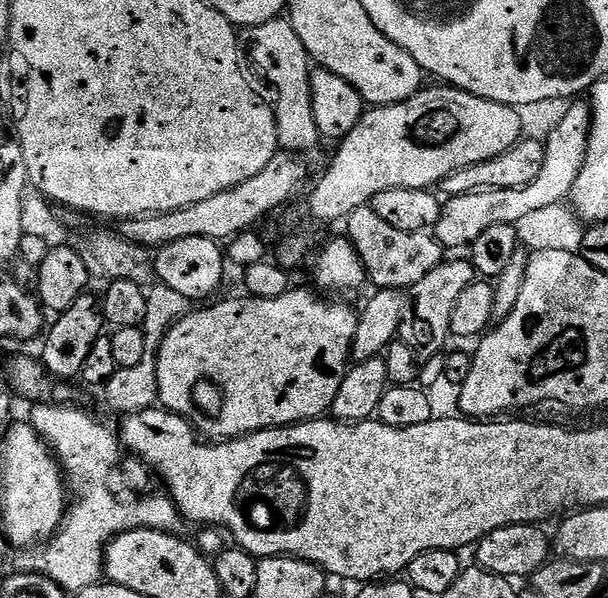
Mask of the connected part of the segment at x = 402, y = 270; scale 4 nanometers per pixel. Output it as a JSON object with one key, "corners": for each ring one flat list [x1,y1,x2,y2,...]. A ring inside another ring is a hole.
{"corners":[[373,206,355,209,344,220,344,234,352,243,361,264,365,269,365,276,370,284,377,289,399,289,405,291,414,287,431,269,435,269,446,258,446,248,437,240,436,234,428,231,407,233,403,229,394,229,387,221,375,213]]}

